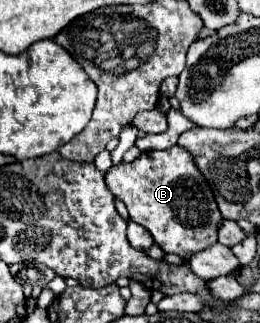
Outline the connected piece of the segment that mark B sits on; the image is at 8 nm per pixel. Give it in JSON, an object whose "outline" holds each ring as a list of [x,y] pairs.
{"outline":[[[182,145],[164,151],[146,151],[132,163],[122,161],[110,167],[106,185],[114,197],[124,201],[130,219],[146,227],[166,253],[190,259],[194,253],[200,253],[218,241],[222,223],[220,209],[212,189],[196,167],[194,155],[188,149],[182,149]]]}

